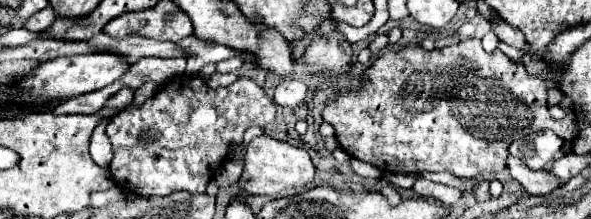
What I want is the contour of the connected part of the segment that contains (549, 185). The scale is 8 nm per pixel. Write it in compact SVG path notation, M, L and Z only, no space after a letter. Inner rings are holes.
M508 156L508 168L512 178L518 180L524 186L524 190L532 196L546 196L558 186L562 186L558 178L550 174L550 170L530 170L526 164L522 164L522 160L514 156Z

